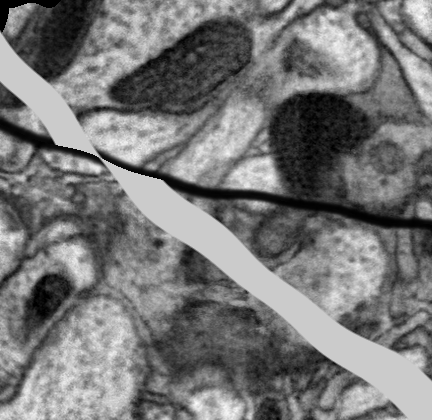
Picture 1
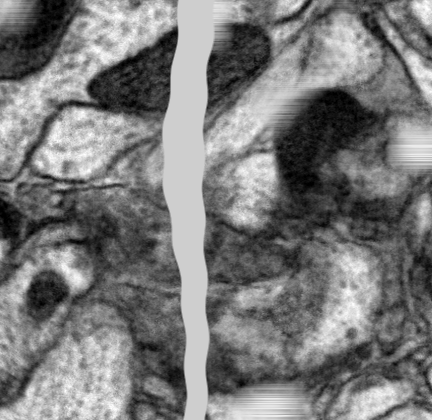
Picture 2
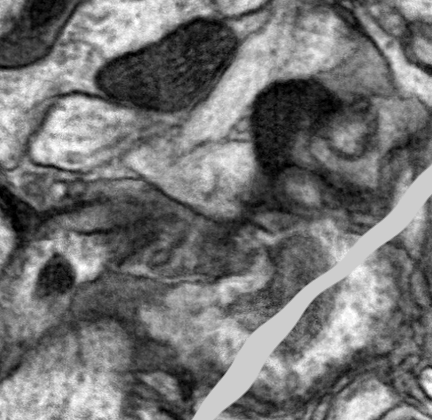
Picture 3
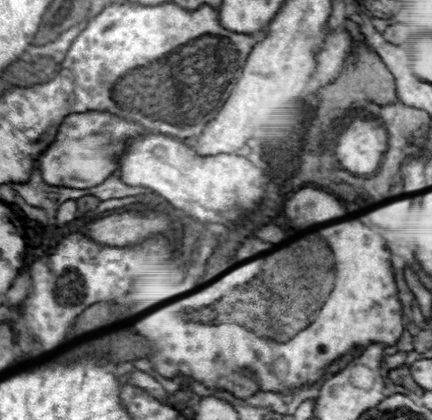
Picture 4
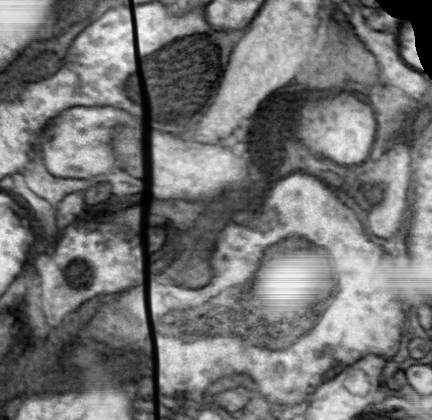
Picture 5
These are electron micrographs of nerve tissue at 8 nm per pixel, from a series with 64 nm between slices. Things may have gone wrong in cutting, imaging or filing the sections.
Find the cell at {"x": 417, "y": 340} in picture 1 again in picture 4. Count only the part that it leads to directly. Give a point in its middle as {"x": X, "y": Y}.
{"x": 402, "y": 376}

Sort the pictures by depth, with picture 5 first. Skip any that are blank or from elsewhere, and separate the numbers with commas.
5, 4, 3, 2, 1

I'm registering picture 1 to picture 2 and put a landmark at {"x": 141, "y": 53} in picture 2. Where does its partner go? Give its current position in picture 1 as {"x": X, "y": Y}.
{"x": 162, "y": 55}

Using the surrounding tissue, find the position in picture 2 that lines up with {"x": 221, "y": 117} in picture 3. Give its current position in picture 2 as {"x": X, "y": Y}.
{"x": 244, "y": 126}

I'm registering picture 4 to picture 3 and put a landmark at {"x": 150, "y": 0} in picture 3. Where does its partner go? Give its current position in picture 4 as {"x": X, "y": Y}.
{"x": 158, "y": 10}

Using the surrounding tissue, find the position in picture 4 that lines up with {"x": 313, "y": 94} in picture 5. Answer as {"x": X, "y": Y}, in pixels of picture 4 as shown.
{"x": 325, "y": 104}

